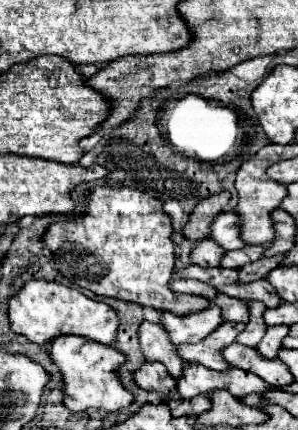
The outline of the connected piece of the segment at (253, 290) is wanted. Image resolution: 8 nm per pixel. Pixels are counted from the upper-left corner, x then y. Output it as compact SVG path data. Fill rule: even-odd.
M260 279L260 281L254 281L254 283L248 283L248 285L224 285L222 289L218 289L218 293L224 293L228 297L236 297L236 299L252 299L252 301L262 301L266 307L276 307L280 305L280 299L274 291L274 287Z

